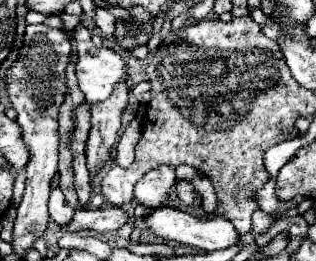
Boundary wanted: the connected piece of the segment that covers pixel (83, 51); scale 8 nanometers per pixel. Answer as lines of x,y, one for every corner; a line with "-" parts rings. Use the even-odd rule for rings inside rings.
78,25
74,31
78,43
78,85
86,95
88,103
104,101
114,85
128,73
124,59
106,47
94,47
90,31
84,25

